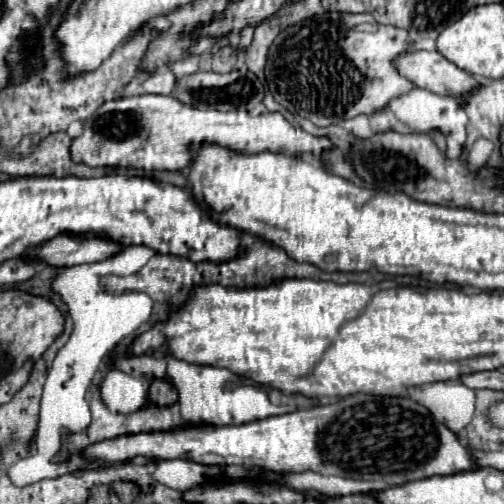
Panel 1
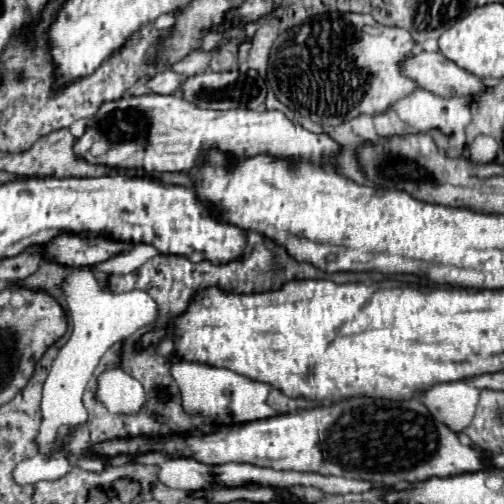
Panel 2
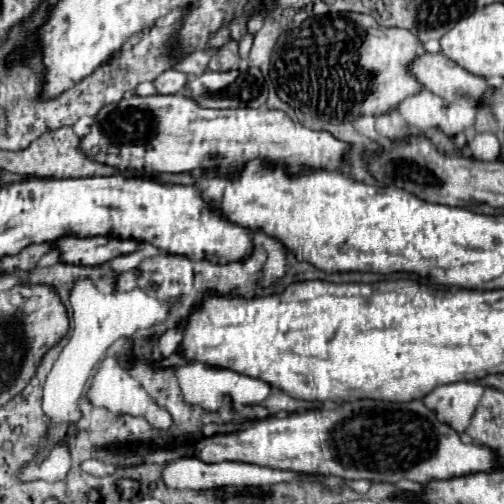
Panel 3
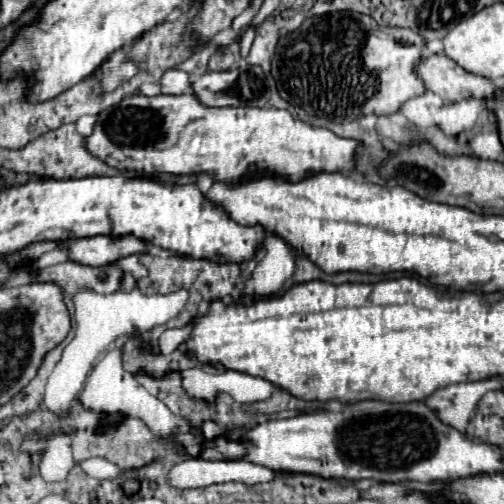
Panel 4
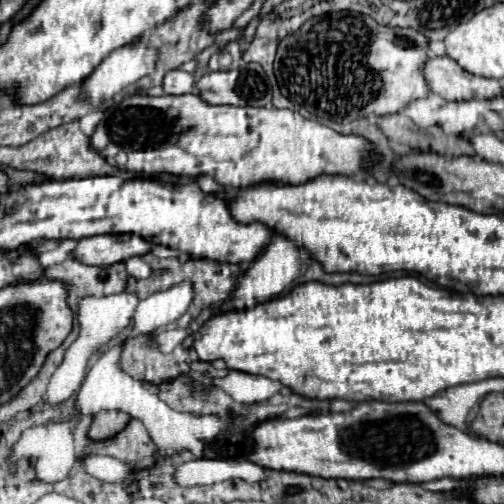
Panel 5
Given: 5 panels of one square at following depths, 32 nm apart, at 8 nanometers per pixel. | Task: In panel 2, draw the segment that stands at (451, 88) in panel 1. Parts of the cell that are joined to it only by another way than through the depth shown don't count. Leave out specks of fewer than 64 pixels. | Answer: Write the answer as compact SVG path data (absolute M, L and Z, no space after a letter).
M420 52L400 64L404 74L424 90L430 90L442 98L476 96L484 90L484 84L474 74L458 68L440 52Z

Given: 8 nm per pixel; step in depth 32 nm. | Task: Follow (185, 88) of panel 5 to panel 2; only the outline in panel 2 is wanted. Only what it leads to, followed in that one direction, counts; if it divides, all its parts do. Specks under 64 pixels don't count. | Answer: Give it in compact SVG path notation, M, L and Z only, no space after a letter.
M168 68L168 70L152 76L152 78L146 82L146 86L148 86L150 92L154 92L154 94L172 94L172 92L178 90L180 82L182 82L180 76L174 74L174 72Z

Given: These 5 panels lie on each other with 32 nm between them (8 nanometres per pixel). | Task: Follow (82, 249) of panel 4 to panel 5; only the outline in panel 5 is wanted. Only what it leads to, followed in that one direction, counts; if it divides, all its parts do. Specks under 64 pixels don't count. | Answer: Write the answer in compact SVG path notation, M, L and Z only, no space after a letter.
M102 234L78 240L72 256L76 256L76 260L84 260L84 264L110 266L132 256L142 256L150 248L154 248L154 244L134 234Z

